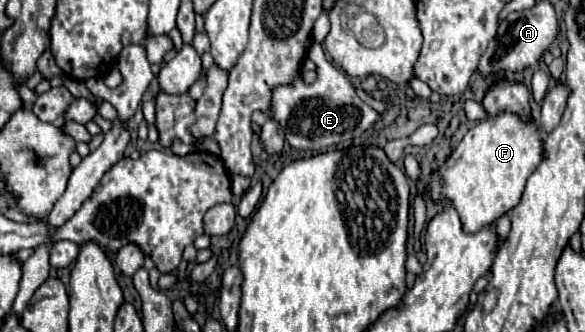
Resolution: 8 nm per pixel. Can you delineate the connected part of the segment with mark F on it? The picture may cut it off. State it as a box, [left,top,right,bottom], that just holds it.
[431,113,545,233]

